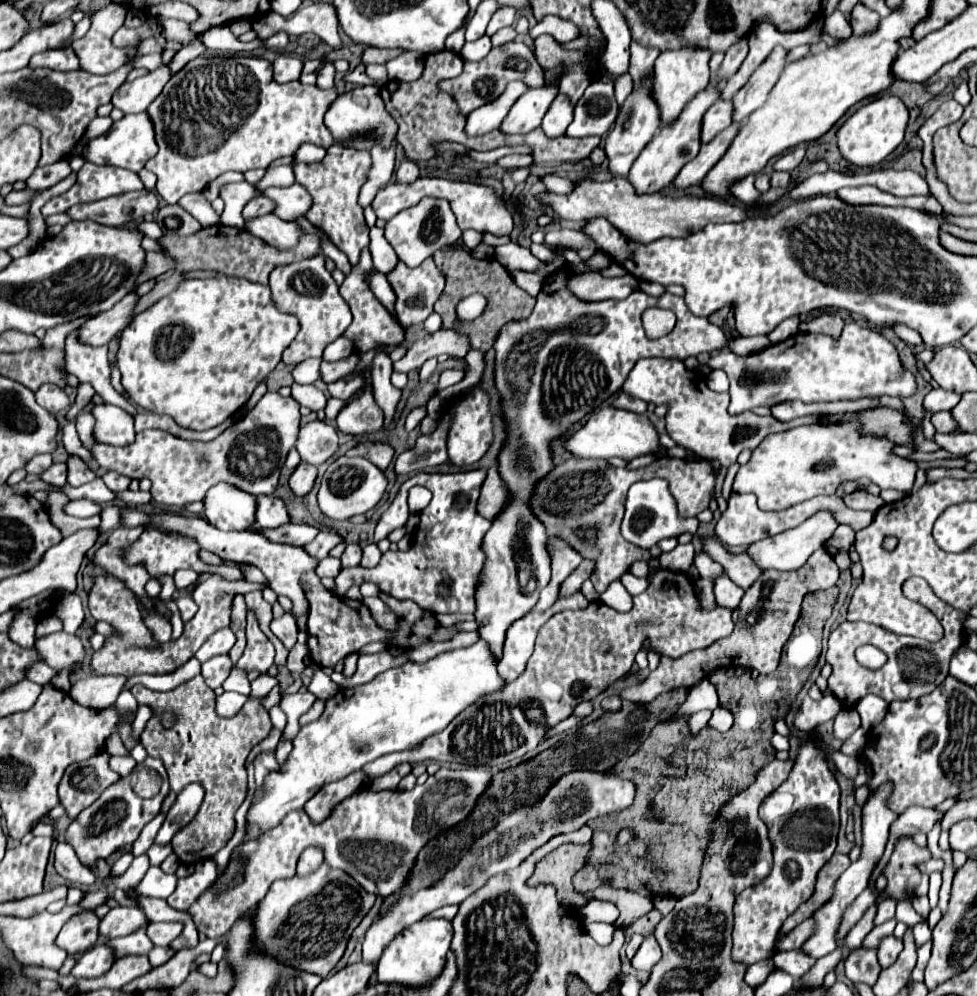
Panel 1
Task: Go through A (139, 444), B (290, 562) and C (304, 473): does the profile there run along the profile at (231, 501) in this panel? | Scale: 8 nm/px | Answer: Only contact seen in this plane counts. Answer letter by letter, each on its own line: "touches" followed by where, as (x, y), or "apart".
A: touches (231, 485)
B: touches (227, 530)
C: apart

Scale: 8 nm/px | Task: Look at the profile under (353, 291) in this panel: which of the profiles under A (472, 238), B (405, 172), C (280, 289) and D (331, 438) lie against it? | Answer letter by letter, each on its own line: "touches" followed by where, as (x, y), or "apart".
A: apart
B: apart
C: touches (349, 309)
D: apart

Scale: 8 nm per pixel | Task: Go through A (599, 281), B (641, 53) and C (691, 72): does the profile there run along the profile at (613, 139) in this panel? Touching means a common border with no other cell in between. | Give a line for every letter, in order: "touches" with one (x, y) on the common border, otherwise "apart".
A: apart
B: touches (641, 78)
C: touches (654, 97)

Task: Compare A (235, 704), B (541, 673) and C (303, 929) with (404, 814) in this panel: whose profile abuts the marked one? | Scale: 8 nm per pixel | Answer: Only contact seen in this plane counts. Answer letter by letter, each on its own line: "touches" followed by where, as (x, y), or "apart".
A: apart
B: touches (468, 765)
C: touches (351, 877)

